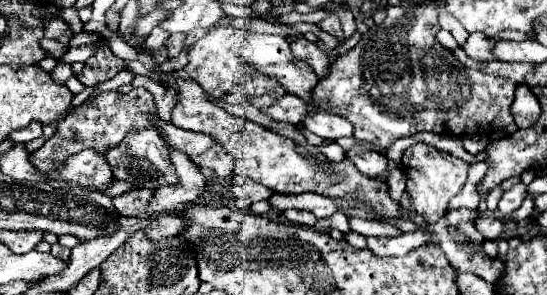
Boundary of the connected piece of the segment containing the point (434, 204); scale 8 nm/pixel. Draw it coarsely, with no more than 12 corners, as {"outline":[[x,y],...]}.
{"outline":[[425,142],[405,150],[411,208],[435,224],[469,166]]}

